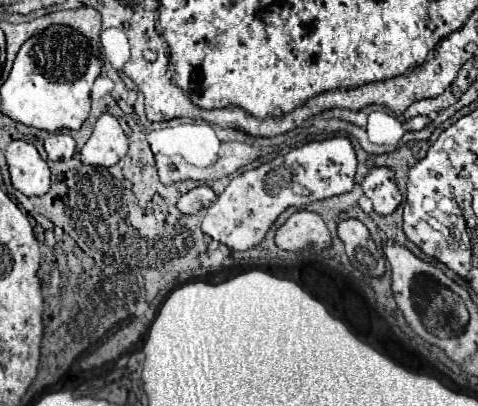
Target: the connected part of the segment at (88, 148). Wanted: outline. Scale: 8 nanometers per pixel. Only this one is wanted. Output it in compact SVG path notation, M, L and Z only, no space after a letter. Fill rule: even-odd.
M102 114L90 140L80 150L80 160L88 166L110 168L128 154L128 138L112 114Z

